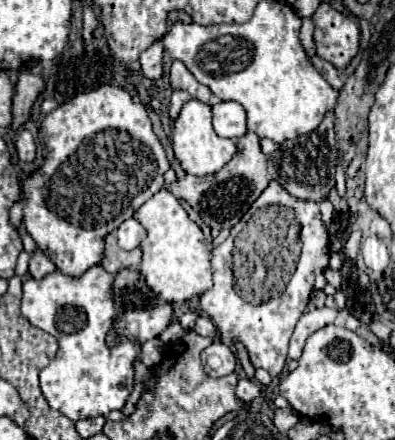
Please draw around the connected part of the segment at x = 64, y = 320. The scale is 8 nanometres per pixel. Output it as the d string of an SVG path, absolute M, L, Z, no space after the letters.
M92 266L78 278L54 270L40 280L30 278L24 282L22 314L30 324L52 334L60 344L56 358L40 372L44 398L54 410L60 410L74 422L122 410L134 388L134 360L140 352L140 344L124 340L124 344L108 348L104 340L116 316L112 282L112 274L102 266Z

